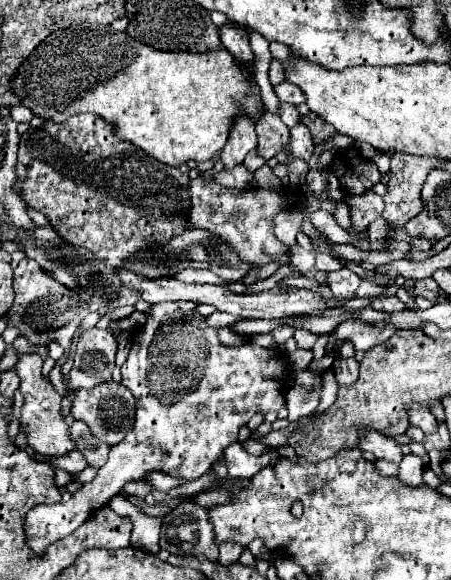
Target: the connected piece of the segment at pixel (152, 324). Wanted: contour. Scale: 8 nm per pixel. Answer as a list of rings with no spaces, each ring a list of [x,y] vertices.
[[[167,301],[151,305],[145,313],[147,321],[133,333],[133,345],[121,369],[121,383],[136,401],[135,427],[119,445],[111,447],[109,459],[97,471],[95,479],[81,485],[67,503],[37,505],[29,511],[25,517],[25,535],[35,555],[41,555],[51,543],[71,535],[75,527],[105,507],[127,481],[147,479],[153,471],[181,479],[199,479],[223,457],[225,447],[237,441],[239,427],[255,413],[285,407],[285,365],[281,355],[277,363],[273,349],[253,343],[233,349],[219,341],[215,329],[205,331],[205,325],[177,325],[183,321],[167,321]]]

